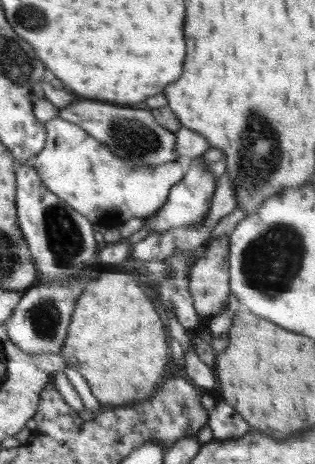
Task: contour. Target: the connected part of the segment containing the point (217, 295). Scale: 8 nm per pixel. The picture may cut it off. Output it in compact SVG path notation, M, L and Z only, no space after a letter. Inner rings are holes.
M219 236L207 246L205 256L192 264L189 290L194 308L204 317L204 327L209 320L223 313L224 303L231 294L228 272L228 236Z

